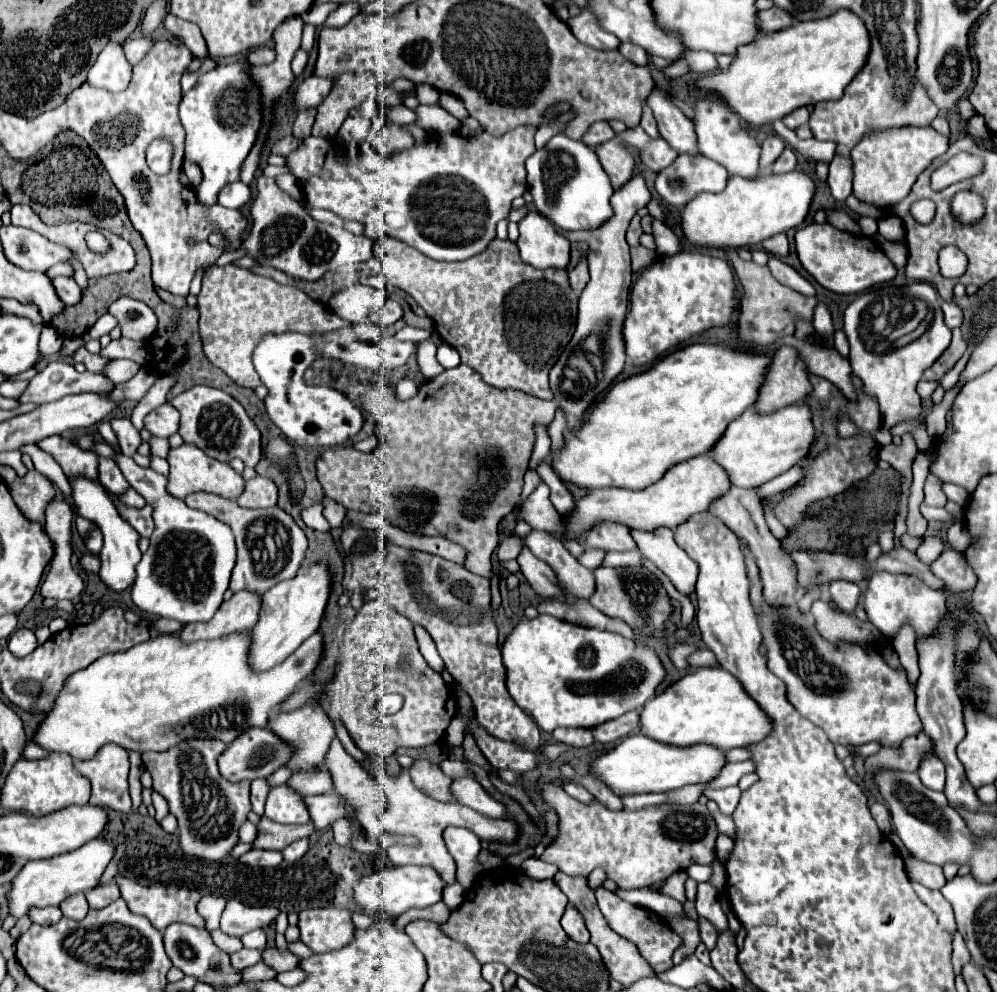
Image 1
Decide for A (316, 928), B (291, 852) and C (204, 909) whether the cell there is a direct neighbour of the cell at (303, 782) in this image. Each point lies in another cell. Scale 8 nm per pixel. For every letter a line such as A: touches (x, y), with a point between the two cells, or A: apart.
A: apart
B: apart
C: apart

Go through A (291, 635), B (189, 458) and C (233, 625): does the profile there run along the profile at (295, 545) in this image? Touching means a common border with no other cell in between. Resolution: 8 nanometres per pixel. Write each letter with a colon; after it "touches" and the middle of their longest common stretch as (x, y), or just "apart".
A: touches (282, 580)
B: touches (211, 494)
C: touches (249, 590)

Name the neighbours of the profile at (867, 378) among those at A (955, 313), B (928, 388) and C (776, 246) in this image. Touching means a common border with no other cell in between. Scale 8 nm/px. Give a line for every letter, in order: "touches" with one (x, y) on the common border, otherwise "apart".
A: touches (943, 317)
B: touches (917, 391)
C: apart

